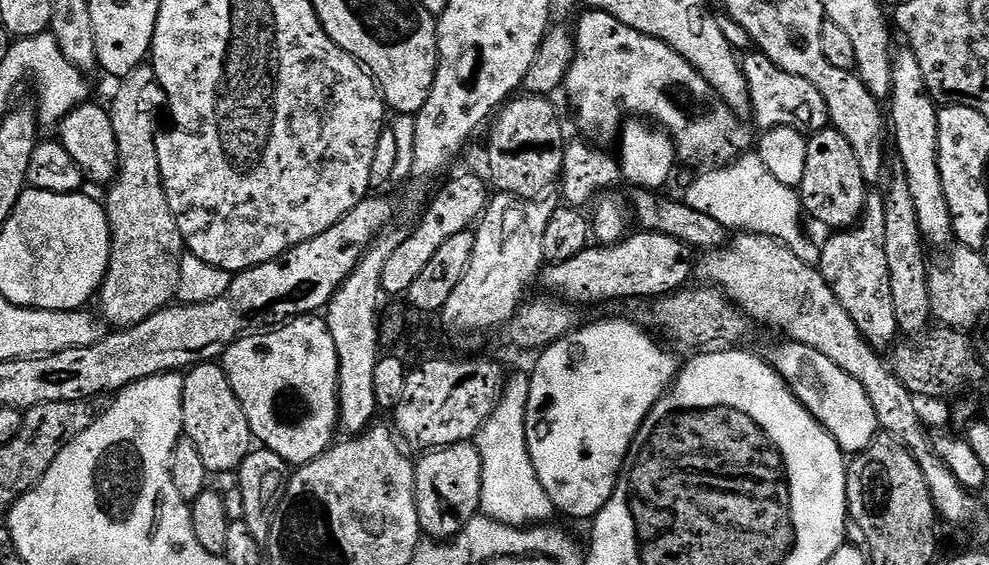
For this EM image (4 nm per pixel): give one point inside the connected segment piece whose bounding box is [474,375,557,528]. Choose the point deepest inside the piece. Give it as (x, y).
(511, 494)

